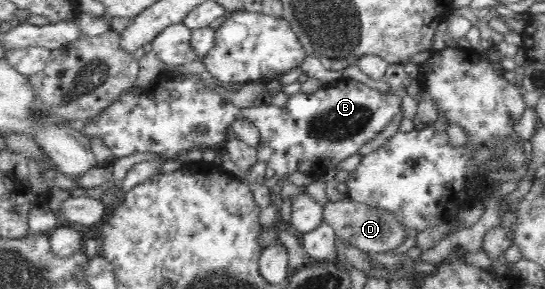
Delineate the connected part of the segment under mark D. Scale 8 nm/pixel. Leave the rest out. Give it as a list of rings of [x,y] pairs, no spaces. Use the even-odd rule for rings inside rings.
[[[350,200],[330,201],[324,207],[324,220],[335,230],[335,234],[347,244],[364,252],[394,252],[408,237],[408,227],[390,210],[373,208]]]

